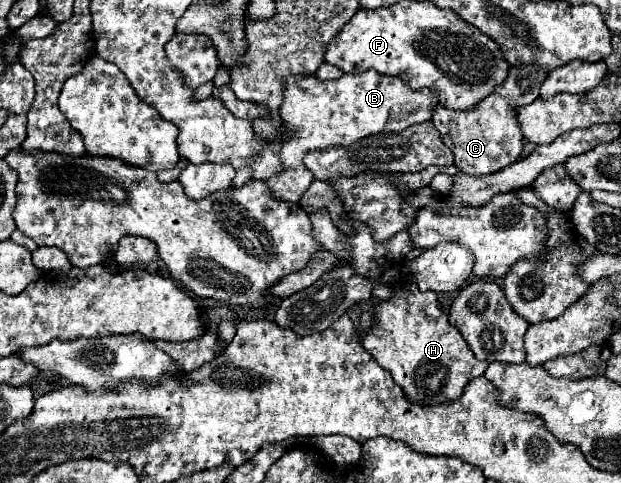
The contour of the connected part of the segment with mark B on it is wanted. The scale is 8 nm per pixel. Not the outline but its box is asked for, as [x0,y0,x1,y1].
[265,71,439,203]

